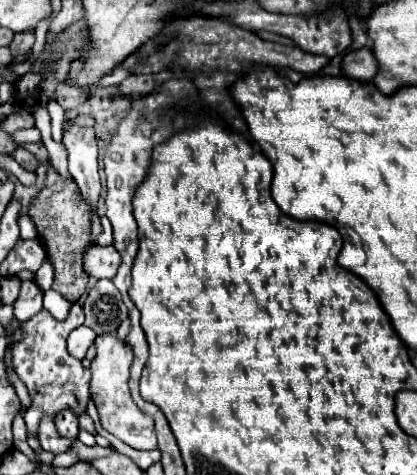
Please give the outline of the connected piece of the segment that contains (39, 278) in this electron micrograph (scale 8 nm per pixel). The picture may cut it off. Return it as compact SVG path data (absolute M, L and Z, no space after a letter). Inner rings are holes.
M46 260L46 262L40 266L40 270L36 272L34 280L36 280L36 284L38 284L44 292L50 290L50 286L52 286L52 266L50 266L50 260Z

